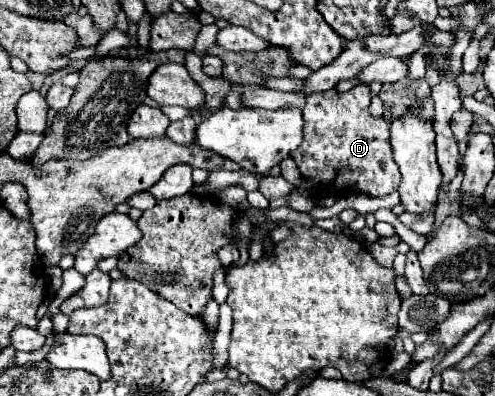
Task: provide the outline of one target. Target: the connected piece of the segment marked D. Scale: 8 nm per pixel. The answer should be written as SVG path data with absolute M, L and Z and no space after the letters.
M355 86L349 92L313 92L307 96L307 106L303 110L303 142L297 150L291 152L291 158L295 160L299 172L303 178L311 178L319 182L321 186L331 186L337 190L343 190L347 186L357 188L359 192L365 192L369 196L387 196L395 192L395 188L401 182L401 176L395 172L395 162L390 145L390 127L383 122L383 118L373 118L369 114L369 86Z

